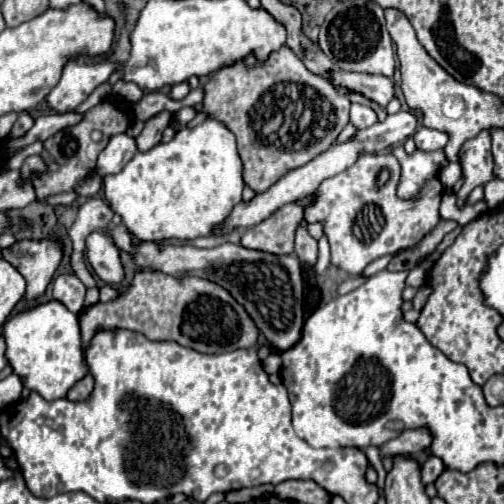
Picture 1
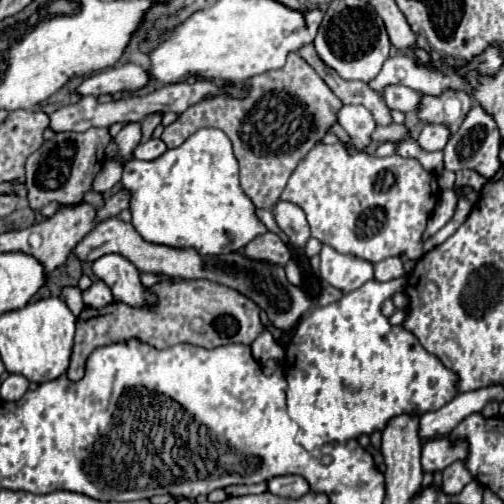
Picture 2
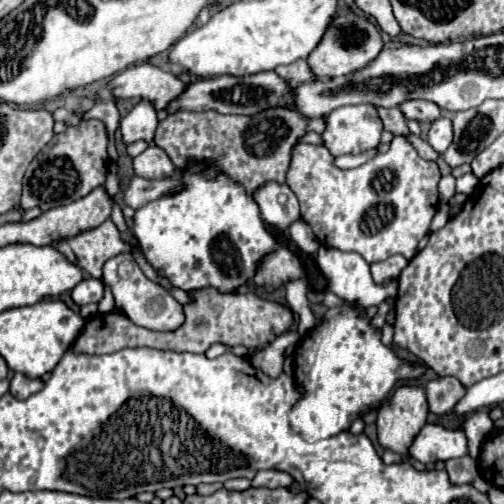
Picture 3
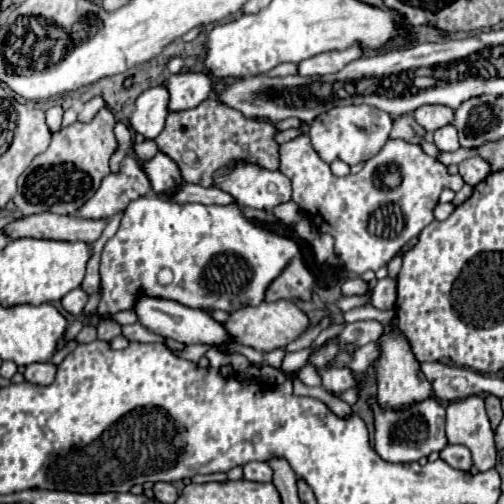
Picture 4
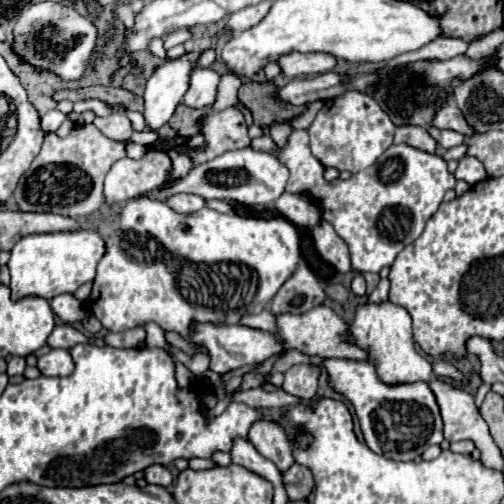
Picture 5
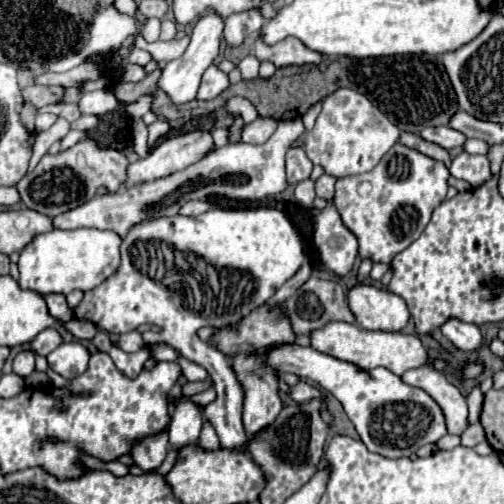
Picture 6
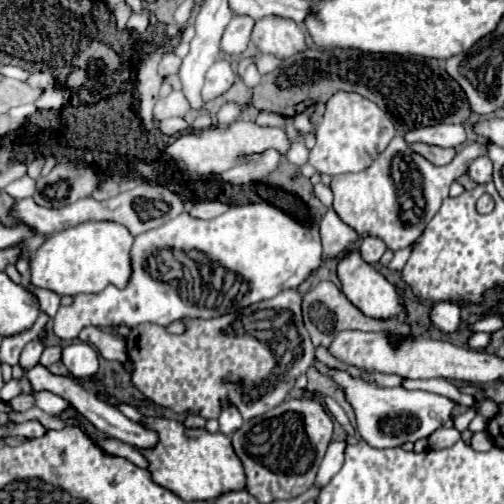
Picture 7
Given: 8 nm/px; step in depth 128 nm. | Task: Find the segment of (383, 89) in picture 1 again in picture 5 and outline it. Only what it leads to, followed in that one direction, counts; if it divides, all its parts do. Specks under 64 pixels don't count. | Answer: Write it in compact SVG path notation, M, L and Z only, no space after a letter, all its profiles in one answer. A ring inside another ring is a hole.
M446 104L436 112L436 118L432 122L432 126L436 128L448 128L448 130L456 130L462 136L470 138L476 136L476 132L472 132L472 126L464 120L464 114L460 112L460 108L456 104Z

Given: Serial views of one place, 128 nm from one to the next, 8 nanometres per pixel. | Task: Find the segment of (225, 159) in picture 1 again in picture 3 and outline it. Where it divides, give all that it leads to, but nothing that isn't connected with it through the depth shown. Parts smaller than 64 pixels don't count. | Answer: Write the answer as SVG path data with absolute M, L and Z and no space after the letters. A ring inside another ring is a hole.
M194 164L184 172L176 172L176 176L180 176L184 182L184 190L138 208L132 218L132 232L148 264L158 272L158 276L166 278L172 288L180 288L184 292L196 292L196 288L220 288L220 292L236 292L256 274L256 268L260 268L260 256L268 256L268 252L280 244L266 230L264 222L260 220L258 206L240 184L234 184L224 174L220 174L216 180L206 180L200 174L202 168L204 164Z

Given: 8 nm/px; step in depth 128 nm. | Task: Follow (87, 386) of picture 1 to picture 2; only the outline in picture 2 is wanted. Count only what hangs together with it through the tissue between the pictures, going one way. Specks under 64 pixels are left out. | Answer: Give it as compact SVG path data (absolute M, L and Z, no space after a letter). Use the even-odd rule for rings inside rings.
M164 280L162 284L156 284L150 290L154 290L160 298L156 308L136 310L120 302L116 306L106 306L102 310L84 308L84 312L78 316L78 322L76 322L74 348L72 348L70 366L66 372L70 380L82 378L86 358L94 348L100 348L100 346L128 342L136 338L154 348L170 348L180 342L188 342L200 348L216 348L232 342L252 344L254 338L266 330L260 320L260 308L256 308L256 304L248 300L248 296L224 284L216 284L210 280ZM196 316L204 320L204 326L200 332L190 330L190 322Z

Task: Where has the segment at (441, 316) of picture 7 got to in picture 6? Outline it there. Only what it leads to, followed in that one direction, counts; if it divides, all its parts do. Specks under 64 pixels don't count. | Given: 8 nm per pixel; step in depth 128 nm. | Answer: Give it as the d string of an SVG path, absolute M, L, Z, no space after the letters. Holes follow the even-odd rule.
M448 318L442 326L440 332L458 348L462 350L478 350L482 346L482 334L478 330L478 326L456 320L456 318Z

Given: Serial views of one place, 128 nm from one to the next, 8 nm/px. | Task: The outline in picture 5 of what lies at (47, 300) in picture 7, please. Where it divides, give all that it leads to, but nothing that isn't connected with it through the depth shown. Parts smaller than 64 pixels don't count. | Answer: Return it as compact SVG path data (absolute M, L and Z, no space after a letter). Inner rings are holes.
M60 294L50 300L52 312L66 324L76 324L84 318L84 304L72 294Z

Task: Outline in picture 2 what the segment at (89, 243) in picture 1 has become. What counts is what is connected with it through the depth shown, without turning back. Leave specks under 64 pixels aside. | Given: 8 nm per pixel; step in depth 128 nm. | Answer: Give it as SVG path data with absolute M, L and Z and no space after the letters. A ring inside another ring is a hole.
M106 254L92 264L94 274L108 284L116 302L132 304L132 308L140 308L140 304L148 304L152 296L148 296L148 288L140 282L138 268L120 254Z

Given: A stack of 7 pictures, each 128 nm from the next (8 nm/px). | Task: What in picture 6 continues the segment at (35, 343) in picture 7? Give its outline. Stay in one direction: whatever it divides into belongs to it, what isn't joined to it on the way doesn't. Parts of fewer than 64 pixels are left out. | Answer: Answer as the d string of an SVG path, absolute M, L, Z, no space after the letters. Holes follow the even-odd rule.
M30 350L16 354L16 356L14 356L14 372L20 374L20 376L30 376L30 374L36 370L34 358L36 358L36 354L30 352Z

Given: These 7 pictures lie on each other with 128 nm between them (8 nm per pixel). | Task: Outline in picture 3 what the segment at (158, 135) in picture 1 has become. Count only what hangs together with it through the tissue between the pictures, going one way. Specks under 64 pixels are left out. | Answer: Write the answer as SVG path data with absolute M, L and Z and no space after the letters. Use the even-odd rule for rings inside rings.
M148 146L140 156L134 158L134 172L136 176L148 176L148 180L170 178L176 168L168 154L158 146Z

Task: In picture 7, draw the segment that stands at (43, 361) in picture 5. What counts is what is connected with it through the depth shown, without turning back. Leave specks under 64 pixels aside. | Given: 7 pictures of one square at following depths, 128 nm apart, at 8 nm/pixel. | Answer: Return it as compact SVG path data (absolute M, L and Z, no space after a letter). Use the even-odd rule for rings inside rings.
M88 342L68 344L62 352L62 362L76 378L94 376L98 372L98 352Z

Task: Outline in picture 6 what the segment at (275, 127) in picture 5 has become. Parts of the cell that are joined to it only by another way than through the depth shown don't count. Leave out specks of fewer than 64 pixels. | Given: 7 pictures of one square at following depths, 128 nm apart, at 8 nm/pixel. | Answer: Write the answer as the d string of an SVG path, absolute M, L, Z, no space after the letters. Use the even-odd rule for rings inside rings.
M300 118L296 120L282 120L278 124L278 130L270 136L270 140L262 146L256 144L226 144L200 162L188 166L182 172L176 172L172 176L146 182L132 188L122 188L120 192L106 194L106 196L94 196L92 200L84 202L80 208L74 208L72 212L64 212L64 216L54 216L52 224L60 230L72 230L82 226L92 228L108 228L118 232L122 238L128 236L130 228L144 222L154 220L162 216L176 216L178 210L188 202L196 198L206 198L210 194L238 198L238 200L262 200L266 196L278 194L286 188L286 174L284 174L284 156L298 136L304 134L304 124Z

